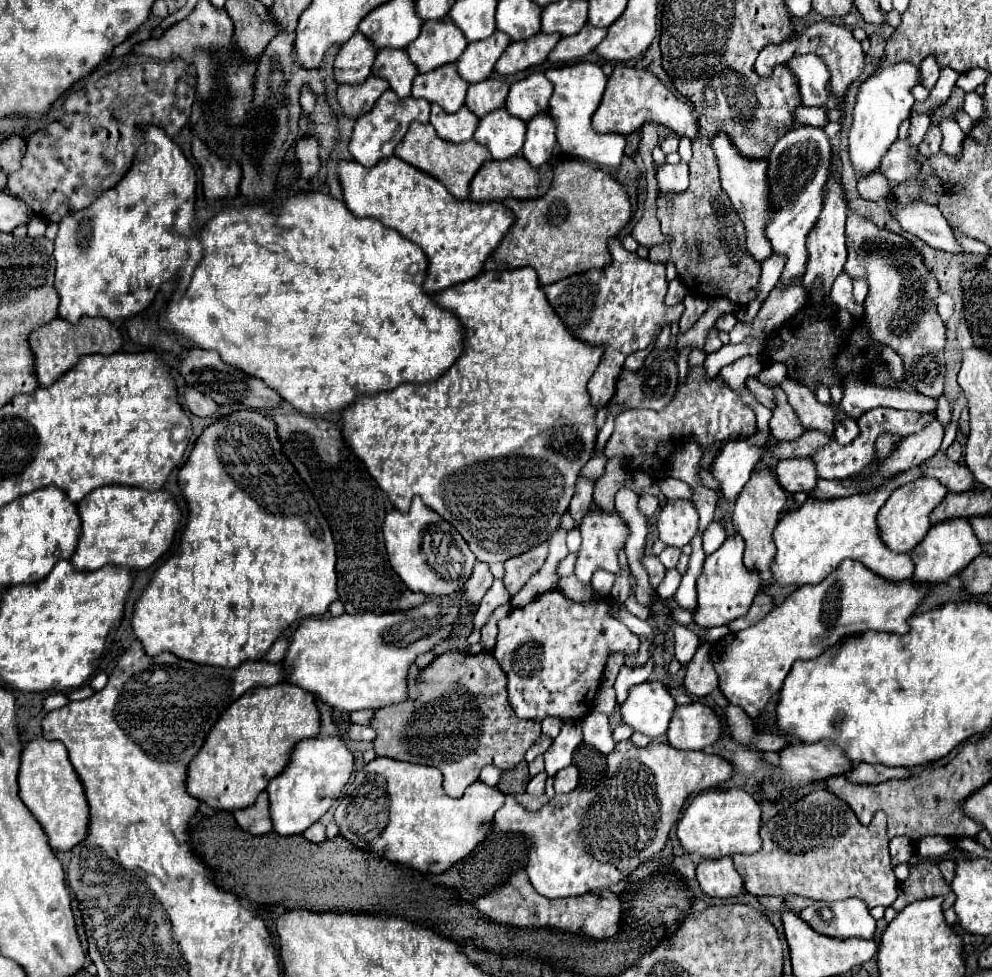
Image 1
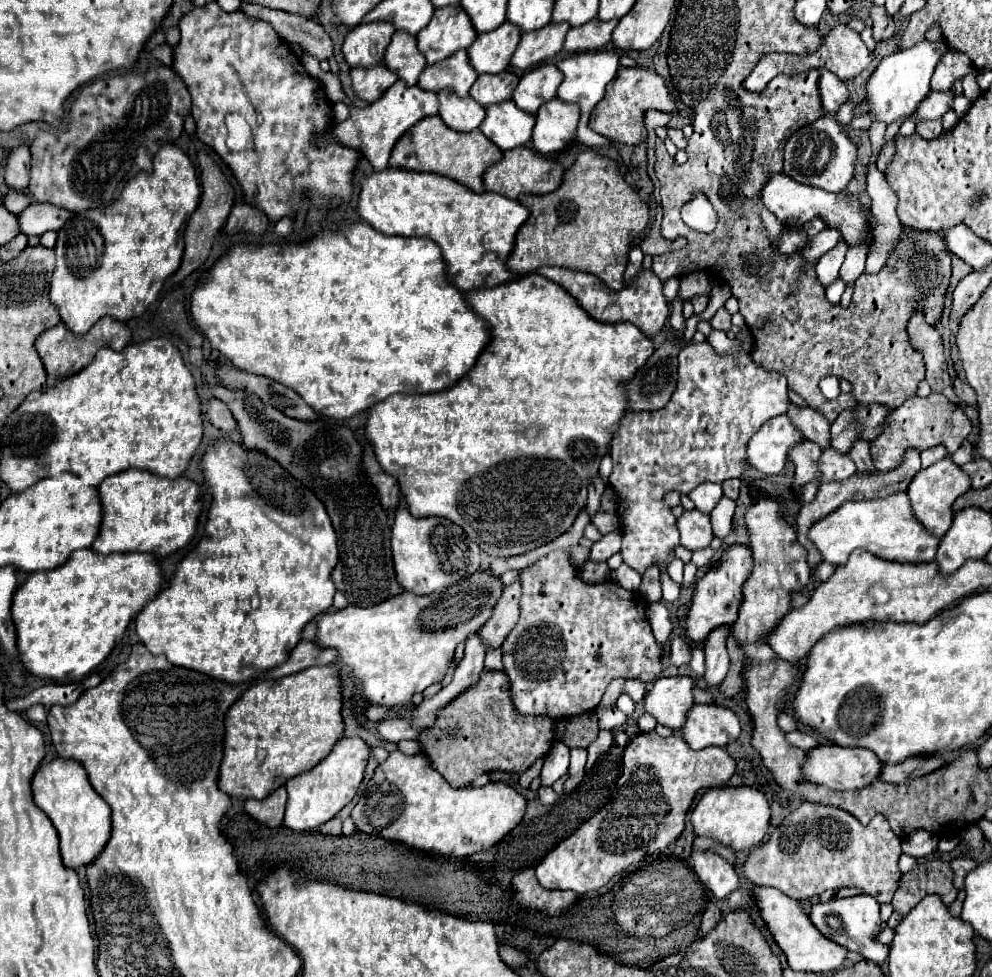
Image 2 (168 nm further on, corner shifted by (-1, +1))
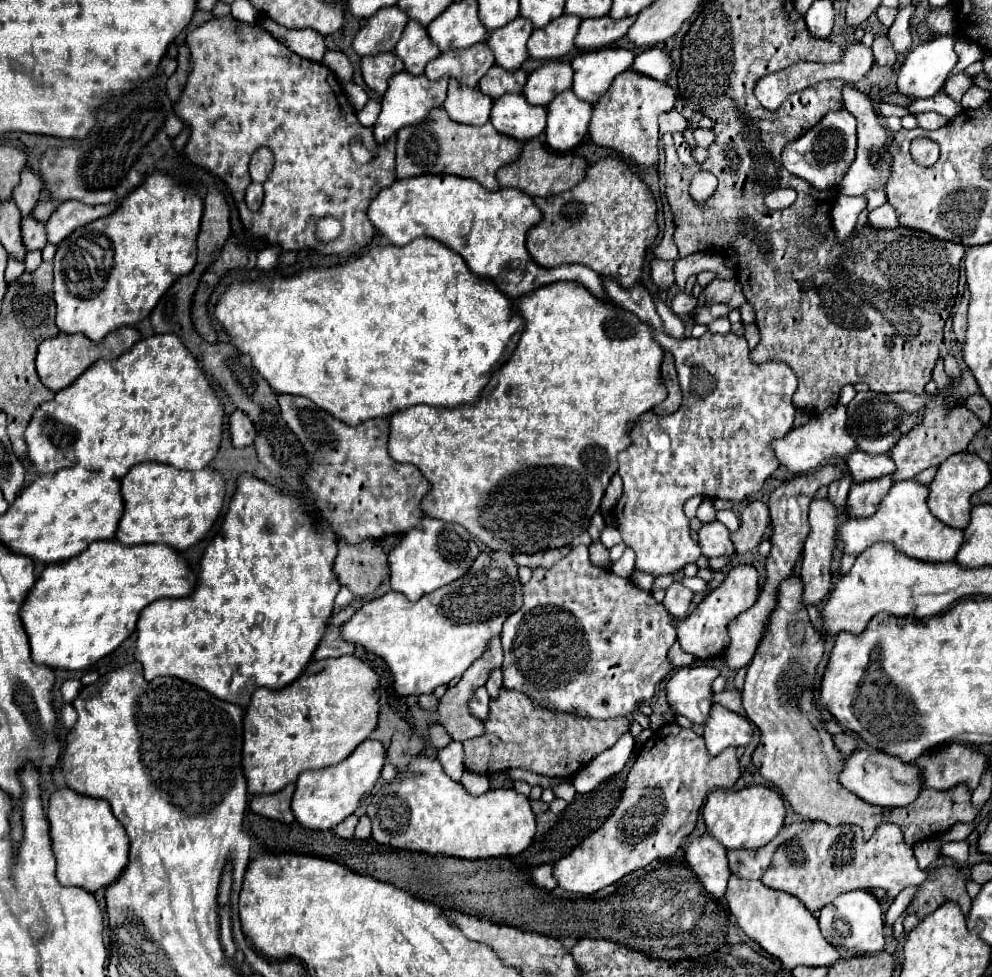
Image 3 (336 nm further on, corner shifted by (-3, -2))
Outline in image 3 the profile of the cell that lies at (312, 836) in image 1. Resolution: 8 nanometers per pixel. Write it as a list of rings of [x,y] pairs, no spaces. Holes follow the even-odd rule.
[[[350,815],[348,819],[344,819],[334,831],[338,837],[342,839],[352,839],[354,837],[354,829],[356,829],[356,823],[358,823],[358,817],[356,815]]]

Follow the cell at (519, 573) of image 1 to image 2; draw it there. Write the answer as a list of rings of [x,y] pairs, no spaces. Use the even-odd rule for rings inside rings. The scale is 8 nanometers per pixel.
[[[520,576],[514,580],[514,584],[506,586],[502,590],[502,596],[498,604],[492,610],[490,620],[482,626],[482,640],[486,646],[500,646],[506,638],[506,634],[514,628],[518,620],[518,602],[520,602]]]

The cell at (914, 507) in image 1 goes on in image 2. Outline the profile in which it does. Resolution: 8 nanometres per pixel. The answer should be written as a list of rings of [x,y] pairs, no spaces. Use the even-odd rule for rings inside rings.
[[[948,456],[938,460],[936,464],[928,466],[928,468],[922,468],[914,480],[910,482],[906,494],[910,498],[910,508],[912,508],[912,514],[918,518],[918,522],[932,534],[932,536],[942,536],[950,524],[952,524],[952,510],[950,506],[954,504],[954,500],[958,496],[962,496],[966,490],[970,488],[970,478],[966,478],[966,474],[962,474],[960,466],[954,464]]]

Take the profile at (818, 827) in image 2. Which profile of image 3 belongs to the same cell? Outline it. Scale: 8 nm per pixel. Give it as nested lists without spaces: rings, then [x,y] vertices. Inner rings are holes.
[[[818,821],[812,829],[798,833],[776,849],[770,867],[762,875],[762,883],[798,897],[814,913],[838,895],[854,889],[878,887],[890,895],[890,901],[894,901],[904,887],[920,885],[926,877],[928,873],[918,867],[912,847],[904,845],[898,825],[880,825],[880,829],[876,829],[872,839],[866,843],[862,839],[862,829],[856,825],[832,827]]]

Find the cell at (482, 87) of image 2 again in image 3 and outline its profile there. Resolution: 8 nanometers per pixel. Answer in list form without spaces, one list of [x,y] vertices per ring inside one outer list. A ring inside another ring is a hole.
[[[492,65],[488,73],[480,79],[478,87],[482,89],[482,93],[490,95],[492,99],[498,99],[506,93],[522,93],[526,79],[528,79],[528,73],[524,69],[506,71],[500,65]]]

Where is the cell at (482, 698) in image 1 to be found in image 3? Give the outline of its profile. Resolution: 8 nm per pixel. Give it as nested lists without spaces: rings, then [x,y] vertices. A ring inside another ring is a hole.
[[[502,689],[500,697],[492,701],[492,713],[486,719],[486,733],[464,741],[464,765],[472,773],[492,775],[506,769],[528,769],[544,777],[574,777],[598,753],[610,749],[624,733],[630,731],[628,717],[618,719],[586,719],[568,713],[554,713],[536,705],[524,693]]]

